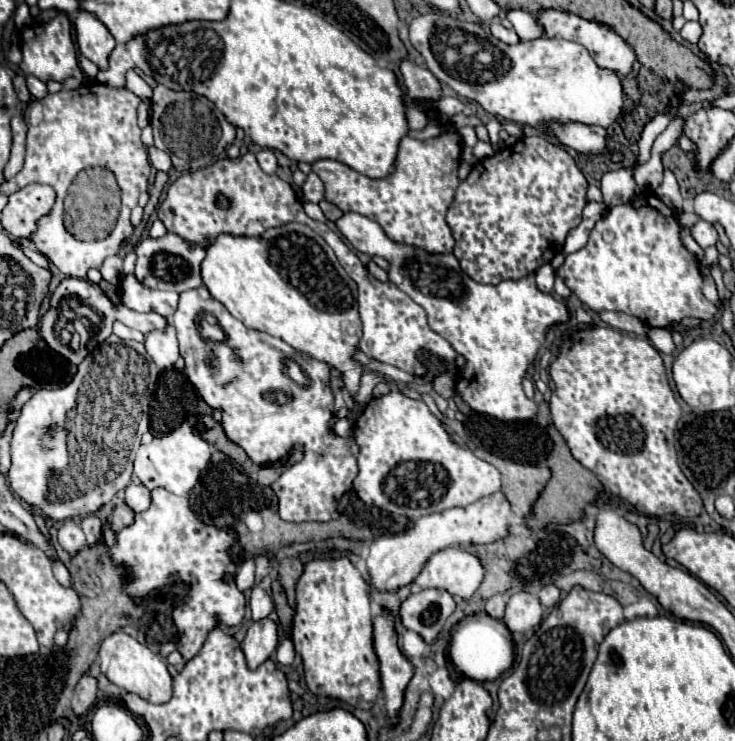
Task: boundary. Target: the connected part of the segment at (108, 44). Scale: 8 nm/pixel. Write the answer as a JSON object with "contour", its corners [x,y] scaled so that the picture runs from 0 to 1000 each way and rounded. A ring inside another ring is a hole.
{"contour":[[[110,13],[102,24],[102,43],[107,70],[132,86],[135,94],[146,94],[148,76],[156,65],[156,51],[151,51],[148,40],[132,24],[124,24],[124,19]]]}

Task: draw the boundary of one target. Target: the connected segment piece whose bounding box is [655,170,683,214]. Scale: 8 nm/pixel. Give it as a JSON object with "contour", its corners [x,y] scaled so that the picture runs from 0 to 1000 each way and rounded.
{"contour":[[[905,229],[905,240],[902,240],[902,248],[891,256],[891,262],[897,267],[902,267],[902,273],[907,273],[907,278],[913,278],[913,283],[918,283],[921,289],[927,286],[927,275],[929,275],[929,267],[924,262],[924,251],[921,251],[921,240],[916,238],[916,232]]]}

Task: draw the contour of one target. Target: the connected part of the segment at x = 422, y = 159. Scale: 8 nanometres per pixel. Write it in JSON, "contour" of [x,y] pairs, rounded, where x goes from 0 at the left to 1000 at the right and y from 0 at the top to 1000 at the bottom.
{"contour":[[[616,170],[584,189],[548,186],[543,192],[535,232],[524,240],[502,240],[459,216],[426,219],[426,232],[442,248],[442,267],[467,286],[486,286],[518,302],[524,316],[551,332],[567,332],[584,343],[614,343],[616,316],[605,300],[611,275],[624,251],[630,189]]]}

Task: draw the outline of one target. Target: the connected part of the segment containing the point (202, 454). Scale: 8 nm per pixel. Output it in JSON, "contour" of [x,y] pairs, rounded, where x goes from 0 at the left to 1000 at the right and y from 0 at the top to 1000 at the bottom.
{"contour":[[[246,572],[241,580],[222,591],[208,591],[205,599],[189,602],[184,618],[184,642],[203,661],[224,659],[241,669],[252,669],[268,653],[273,637],[282,632],[287,618],[287,602],[268,588],[257,572]]]}

